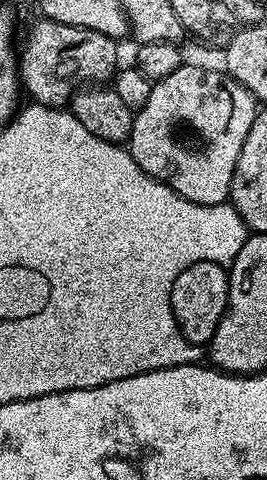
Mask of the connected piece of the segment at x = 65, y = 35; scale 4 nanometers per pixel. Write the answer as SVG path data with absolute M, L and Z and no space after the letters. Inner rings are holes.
M42 16L36 17L36 19L36 22L27 30L27 39L23 42L23 50L21 46L17 54L21 86L31 102L40 102L42 106L66 107L70 103L71 95L84 84L106 83L116 73L115 61L119 58L118 52L115 51L116 39L89 28L57 24Z

